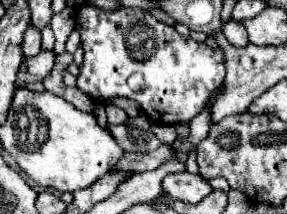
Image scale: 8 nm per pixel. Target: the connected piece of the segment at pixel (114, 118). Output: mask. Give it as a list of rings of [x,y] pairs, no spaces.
[[[106,104],[106,116],[108,116],[110,124],[124,124],[128,120],[126,112],[114,104]]]

